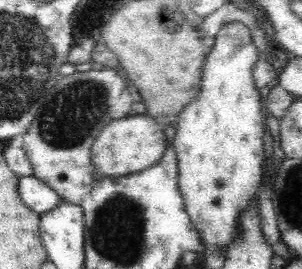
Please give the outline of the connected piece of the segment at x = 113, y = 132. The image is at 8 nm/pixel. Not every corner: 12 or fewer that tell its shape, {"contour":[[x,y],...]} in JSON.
{"contour":[[148,115],[112,121],[91,147],[105,176],[152,168],[163,126]]}

